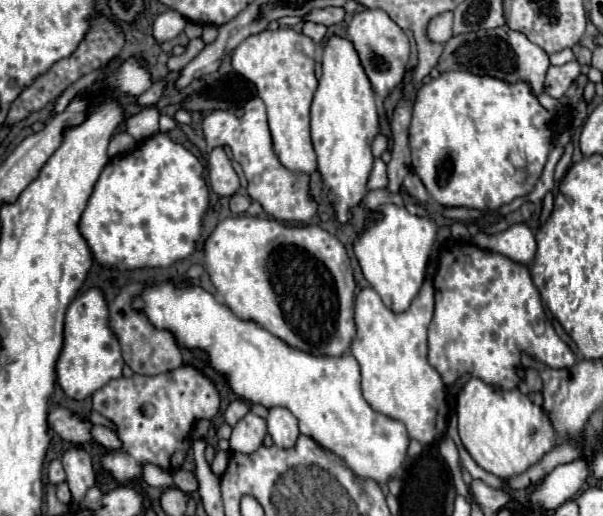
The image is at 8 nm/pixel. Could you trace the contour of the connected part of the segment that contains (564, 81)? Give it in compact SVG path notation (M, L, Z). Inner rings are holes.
M570 61L562 67L550 67L546 75L546 93L554 99L560 99L578 75L580 75L580 65L576 61Z

